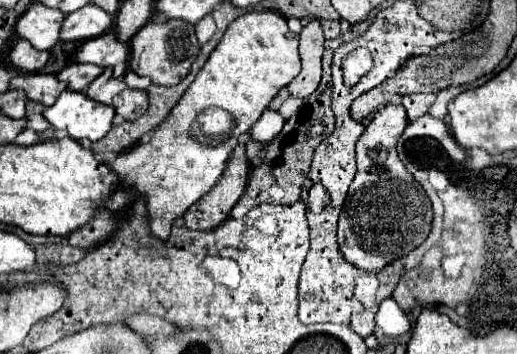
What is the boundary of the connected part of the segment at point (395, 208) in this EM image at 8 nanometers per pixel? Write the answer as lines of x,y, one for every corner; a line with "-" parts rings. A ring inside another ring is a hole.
385,104
373,116
357,142
357,174
349,186
343,210
339,214
339,250
349,264
359,270
379,272
381,266
403,258
425,242
431,230
433,206
423,186
405,170
397,156
395,144
407,126
407,114
403,106
-
381,146
389,158
381,172
371,172
373,150

